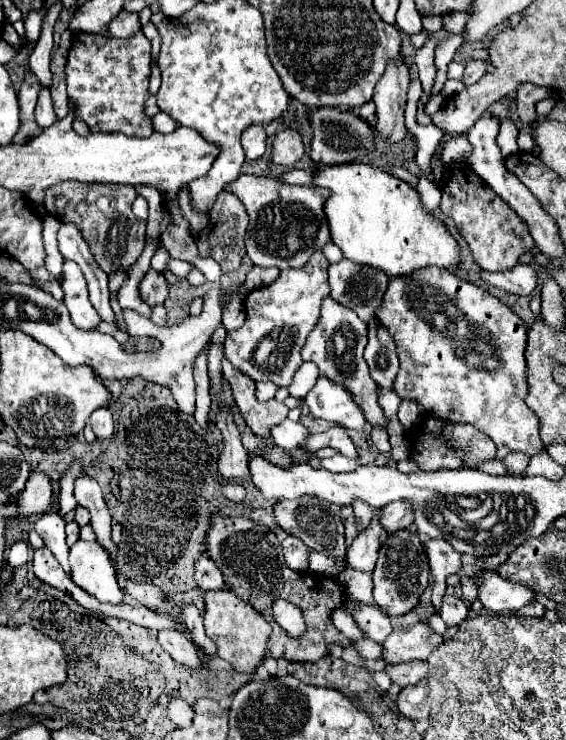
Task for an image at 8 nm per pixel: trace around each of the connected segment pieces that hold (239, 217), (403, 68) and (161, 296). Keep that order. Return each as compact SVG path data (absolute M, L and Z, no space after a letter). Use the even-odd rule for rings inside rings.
M223 191L221 195L217 195L217 201L213 203L213 209L209 213L209 225L203 229L203 233L197 237L197 249L201 253L201 257L213 257L223 271L237 271L241 266L241 259L245 257L245 231L247 231L247 223L249 223L249 215L245 213L243 203L239 203L239 199L227 191Z
M391 63L383 75L383 79L377 83L375 87L375 95L373 101L377 105L377 131L381 133L381 137L389 143L401 143L407 137L407 127L405 127L405 105L407 105L407 87L409 87L409 69L405 63Z
M149 269L143 277L143 281L139 283L139 297L149 305L163 305L163 301L167 299L167 279L163 277L163 273L157 273L155 269Z

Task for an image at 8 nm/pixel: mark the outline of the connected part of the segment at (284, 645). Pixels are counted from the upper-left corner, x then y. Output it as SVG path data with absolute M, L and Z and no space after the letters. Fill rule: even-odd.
M211 515L211 529L205 537L205 553L215 561L219 571L223 573L223 579L227 587L251 603L271 625L271 637L267 641L269 653L279 659L285 657L289 661L317 661L327 655L327 645L337 643L341 647L349 647L349 639L335 629L331 623L331 613L337 607L345 609L345 591L337 581L331 579L319 579L307 573L299 573L287 567L281 551L281 543L275 537L273 531L267 527L253 523L247 517L225 517L225 515ZM283 597L291 599L297 607L303 609L303 617L307 623L307 635L303 639L287 639L279 627L275 627L275 621L271 621L271 599Z

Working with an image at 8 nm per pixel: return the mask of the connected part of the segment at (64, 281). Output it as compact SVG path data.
M65 261L61 271L61 289L65 293L63 303L71 313L71 321L79 329L93 329L101 319L95 315L95 309L91 307L89 295L87 295L87 283L85 277L74 261Z

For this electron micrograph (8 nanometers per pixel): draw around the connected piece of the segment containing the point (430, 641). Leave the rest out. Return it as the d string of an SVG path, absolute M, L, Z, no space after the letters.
M411 625L409 629L399 627L381 643L381 659L387 663L407 663L415 659L425 661L431 649L441 641L441 635L433 633L429 625Z

